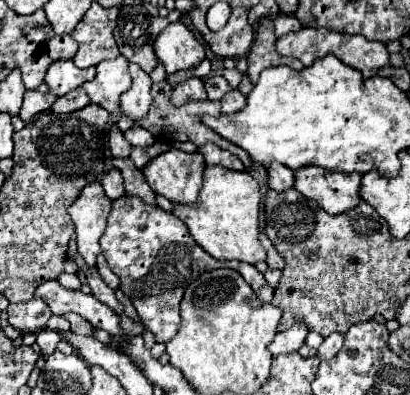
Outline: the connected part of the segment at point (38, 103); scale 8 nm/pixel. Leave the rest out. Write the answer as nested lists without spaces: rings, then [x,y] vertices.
[[[27,91],[23,97],[23,107],[19,111],[19,117],[23,121],[33,119],[35,115],[51,109],[51,105],[55,103],[55,95],[53,93],[39,93],[39,91]]]

